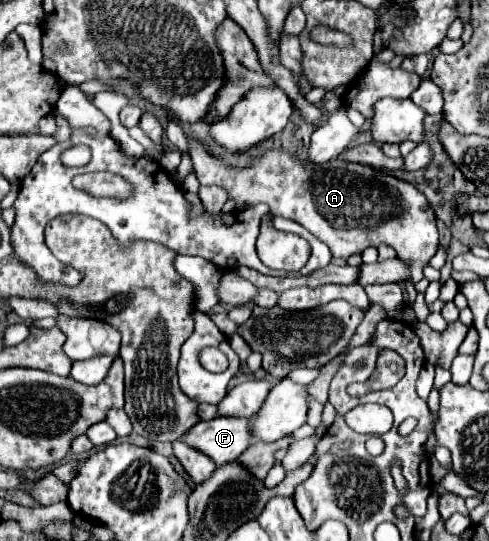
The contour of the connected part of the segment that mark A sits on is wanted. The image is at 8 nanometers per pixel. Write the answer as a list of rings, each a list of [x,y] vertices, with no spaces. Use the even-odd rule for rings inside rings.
[[[190,140],[190,156],[202,186],[216,184],[226,188],[236,202],[236,210],[262,202],[268,204],[272,214],[296,220],[322,240],[330,248],[332,258],[346,260],[368,246],[388,244],[396,250],[400,260],[409,265],[411,280],[420,281],[423,268],[439,248],[436,216],[426,196],[422,196],[416,186],[376,168],[354,162],[346,164],[342,160],[314,166],[292,160],[288,154],[274,150],[256,160],[250,168],[238,170],[234,166],[224,166],[220,160],[208,158],[204,148],[194,140]],[[426,246],[430,246],[430,250],[426,250]]]

